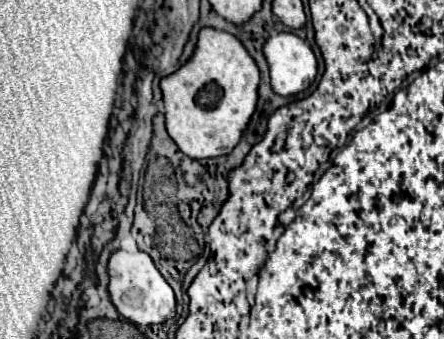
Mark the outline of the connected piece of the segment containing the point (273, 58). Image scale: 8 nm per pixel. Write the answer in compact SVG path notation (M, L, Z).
M277 33L265 41L271 87L277 95L291 97L305 91L317 77L317 59L309 43L295 33Z

